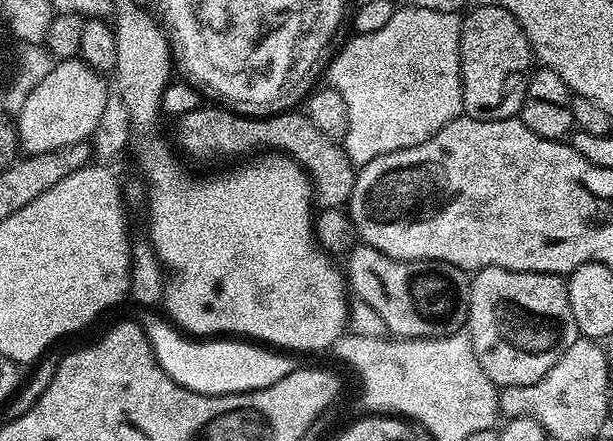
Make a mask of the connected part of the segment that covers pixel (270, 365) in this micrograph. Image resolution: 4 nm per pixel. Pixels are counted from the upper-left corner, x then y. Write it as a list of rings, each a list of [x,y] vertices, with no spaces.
[[[155,315],[145,316],[141,319],[143,332],[151,343],[161,369],[190,391],[200,391],[202,395],[234,395],[237,391],[256,391],[281,381],[281,377],[296,370],[297,363],[291,360],[294,358],[282,350],[268,349],[251,341],[196,341],[172,326],[166,318],[163,319]]]

